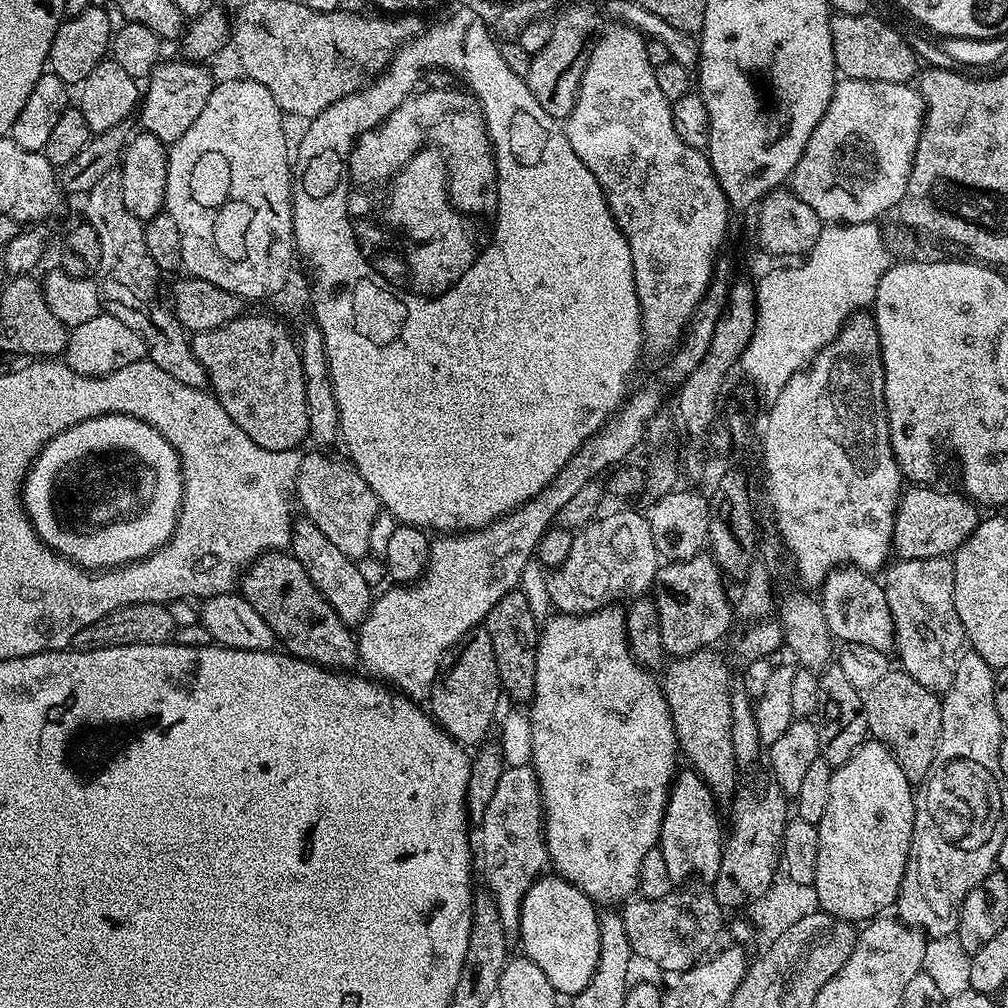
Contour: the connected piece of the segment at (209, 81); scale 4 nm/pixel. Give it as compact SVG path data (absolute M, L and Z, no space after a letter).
M177 58L157 64L152 75L147 77L146 87L142 92L142 99L138 105L138 117L140 116L139 127L143 131L154 134L164 145L171 146L194 126L198 114L206 107L212 89L218 81L212 76L208 66L200 62L193 62L185 58Z

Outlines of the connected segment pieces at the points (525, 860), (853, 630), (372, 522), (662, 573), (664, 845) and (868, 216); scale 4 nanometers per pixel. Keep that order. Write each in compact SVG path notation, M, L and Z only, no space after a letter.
M527 763L517 768L505 767L502 778L498 778L494 798L490 798L490 806L486 806L486 814L478 826L478 848L484 851L484 876L488 879L486 892L497 908L505 933L519 933L522 902L549 861L548 848L544 845L544 822L544 805L540 802L536 773Z
M841 566L832 571L824 579L819 602L824 607L826 626L830 626L833 637L840 642L859 642L862 646L872 646L874 650L888 654L896 647L896 631L890 614L890 606L886 602L884 585L875 575L863 572L855 566Z
M324 450L312 451L314 452L303 453L300 456L300 468L294 481L295 499L296 496L300 499L300 504L304 507L303 515L312 520L314 526L318 526L318 530L322 530L322 534L326 534L326 538L330 538L330 542L334 542L334 546L342 550L342 554L359 562L369 555L368 547L372 544L372 531L376 528L376 519L379 518L380 512L382 513L380 499L376 497L374 490L370 490L366 478L362 478L362 474L351 459L343 455L327 456L329 453Z
M711 554L661 563L656 571L654 599L662 646L669 657L689 656L701 652L703 648L712 648L731 630L734 604L728 601L724 583L726 577Z
M684 770L675 777L668 793L668 805L662 818L658 845L662 858L666 858L666 867L673 885L687 885L684 883L691 876L701 876L707 882L716 879L726 839L725 833L720 833L720 816L716 811L718 805L698 773Z
M837 79L832 97L818 122L802 158L790 177L790 190L821 222L829 224L871 224L883 212L897 207L906 194L906 182L914 162L920 132L924 129L924 99L911 83L895 84L881 80Z

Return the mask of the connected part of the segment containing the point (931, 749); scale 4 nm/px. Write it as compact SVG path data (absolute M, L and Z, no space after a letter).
M890 670L864 696L864 713L868 735L875 743L884 745L902 766L902 774L914 786L923 785L934 766L934 758L942 730L941 697L926 690L922 682L910 678L903 670Z

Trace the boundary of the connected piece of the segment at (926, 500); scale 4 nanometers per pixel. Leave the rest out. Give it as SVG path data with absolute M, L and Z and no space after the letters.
M916 484L907 487L900 497L892 542L895 555L903 560L947 557L964 544L981 522L982 514L974 500L960 492L930 489L927 485Z

